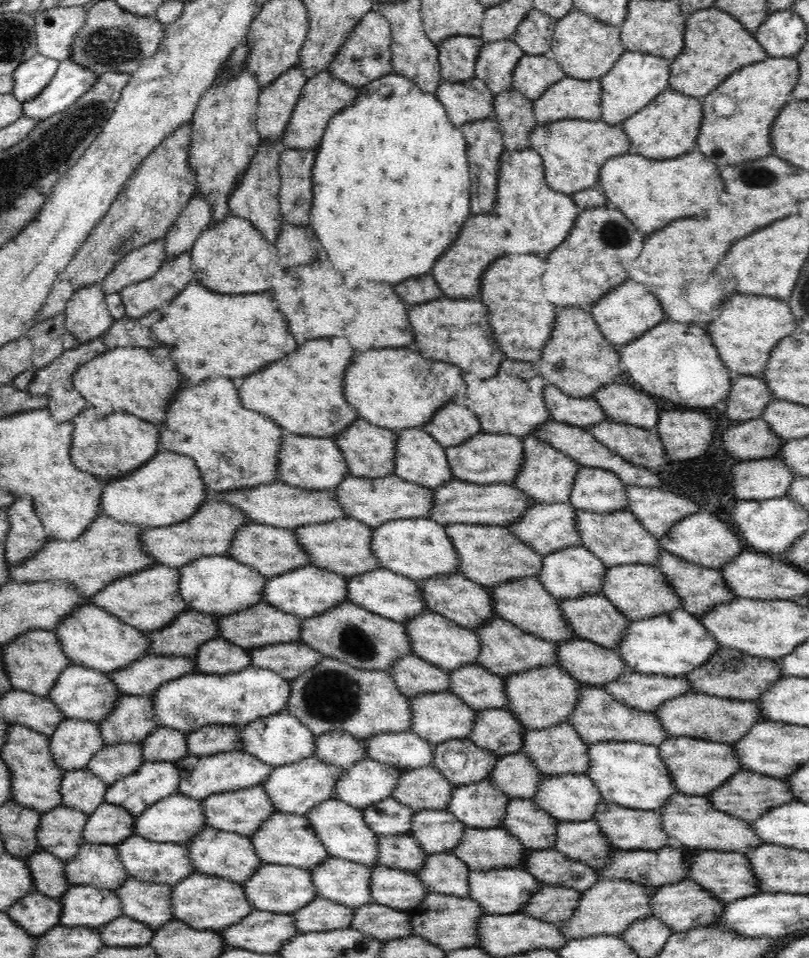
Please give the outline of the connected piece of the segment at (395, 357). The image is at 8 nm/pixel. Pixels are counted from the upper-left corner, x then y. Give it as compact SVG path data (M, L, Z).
M378 348L352 356L346 376L343 378L343 396L347 403L355 408L360 418L370 424L378 425L393 431L421 426L431 419L431 416L448 401L454 401L466 394L466 383L462 375L464 370L450 363L435 361L422 357L412 348Z

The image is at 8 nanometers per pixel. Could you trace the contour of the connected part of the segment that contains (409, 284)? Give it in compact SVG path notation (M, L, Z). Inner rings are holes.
M430 274L408 278L396 284L394 290L402 300L406 300L408 306L426 303L444 295L435 278L432 278Z

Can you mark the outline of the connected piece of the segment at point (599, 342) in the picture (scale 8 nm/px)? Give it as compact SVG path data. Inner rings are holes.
M580 307L558 308L549 343L541 359L534 363L535 374L572 397L590 398L600 387L618 381L622 373L618 349L604 338L589 311Z

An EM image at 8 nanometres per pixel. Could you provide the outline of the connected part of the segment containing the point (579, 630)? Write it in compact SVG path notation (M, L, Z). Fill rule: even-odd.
M603 595L562 599L560 613L576 637L608 649L620 646L626 628L632 624Z

